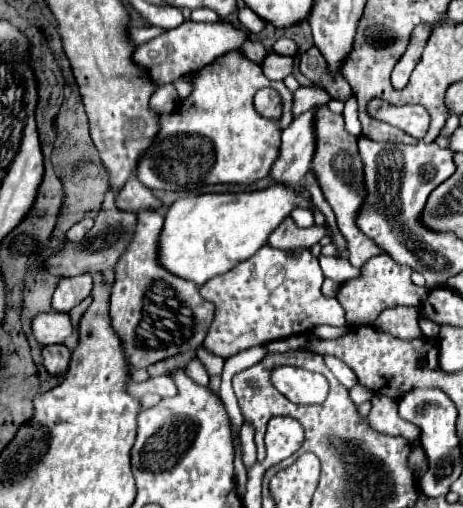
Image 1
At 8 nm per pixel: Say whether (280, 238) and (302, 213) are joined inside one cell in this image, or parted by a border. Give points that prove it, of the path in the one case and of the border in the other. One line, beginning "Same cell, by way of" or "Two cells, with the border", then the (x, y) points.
Two cells, with the border (290, 217), (294, 219), (294, 222), (296, 222), (298, 226), (304, 228), (313, 226), (315, 224)

